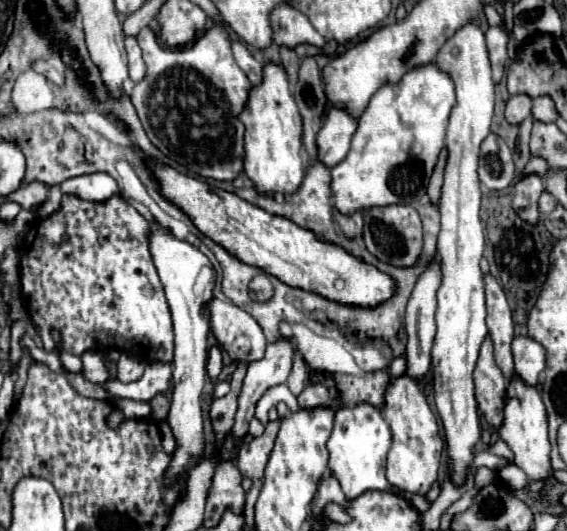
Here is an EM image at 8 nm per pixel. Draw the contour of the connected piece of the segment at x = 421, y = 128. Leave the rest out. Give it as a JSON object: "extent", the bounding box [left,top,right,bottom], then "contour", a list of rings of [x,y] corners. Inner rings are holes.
{"extent":[331,63,455,215],"contour":[[[433,63],[409,71],[401,83],[383,85],[357,121],[349,155],[331,169],[331,205],[343,215],[385,205],[423,201],[427,183],[445,145],[455,89],[449,75]]]}

